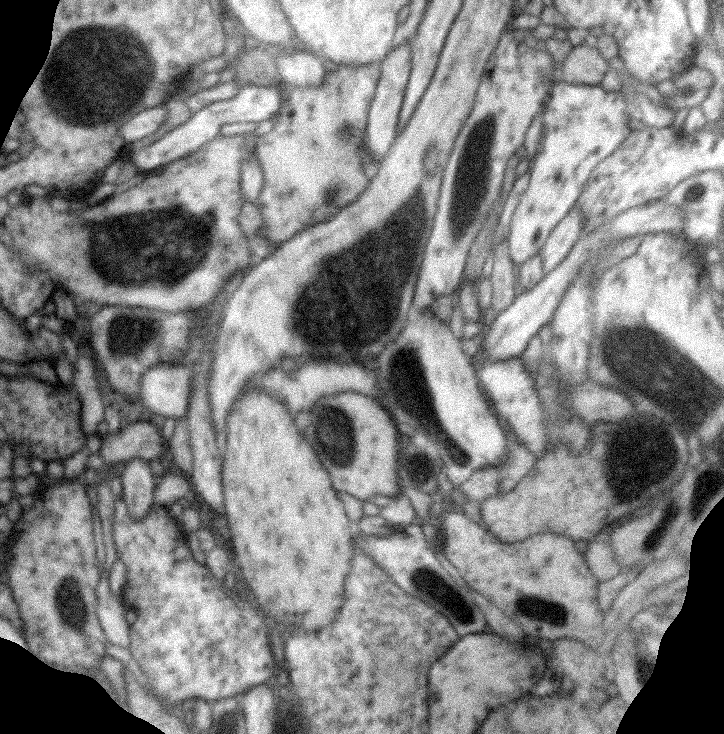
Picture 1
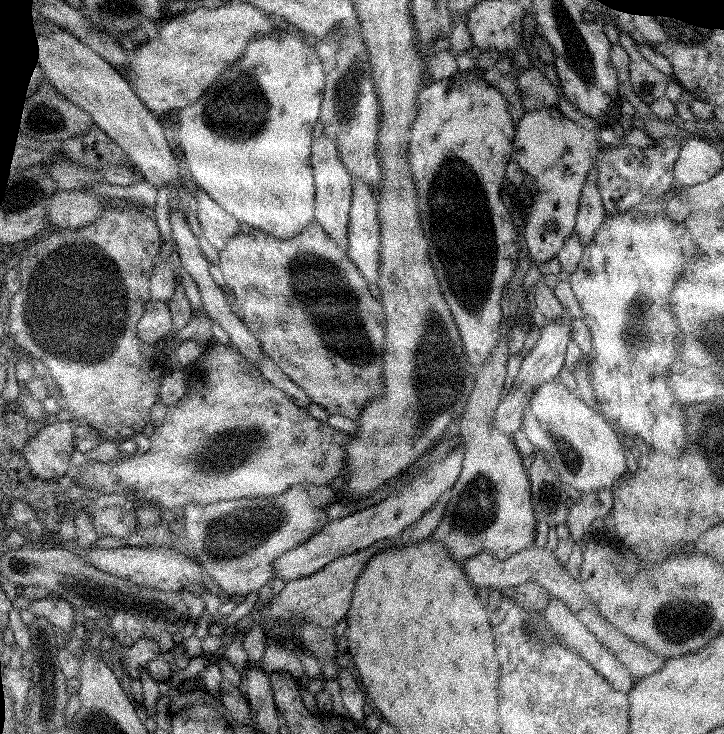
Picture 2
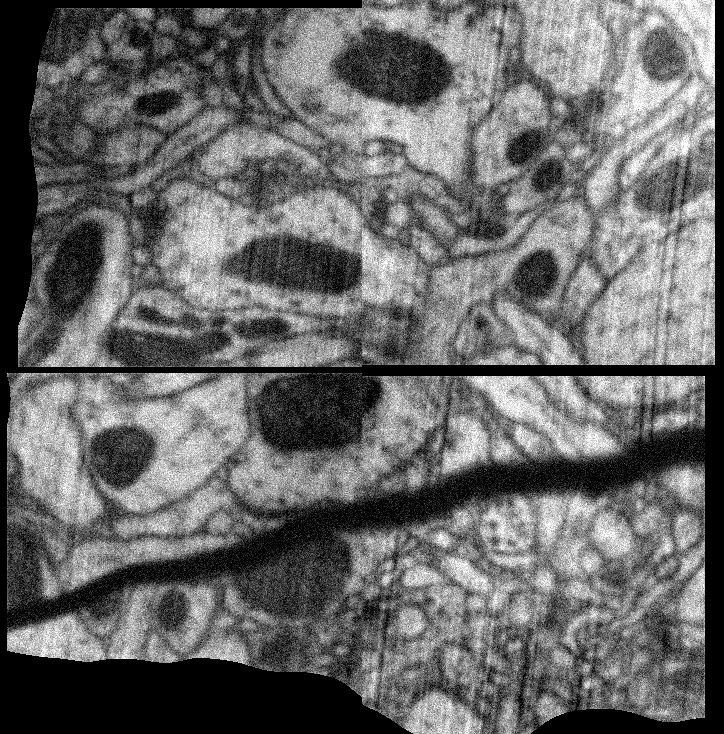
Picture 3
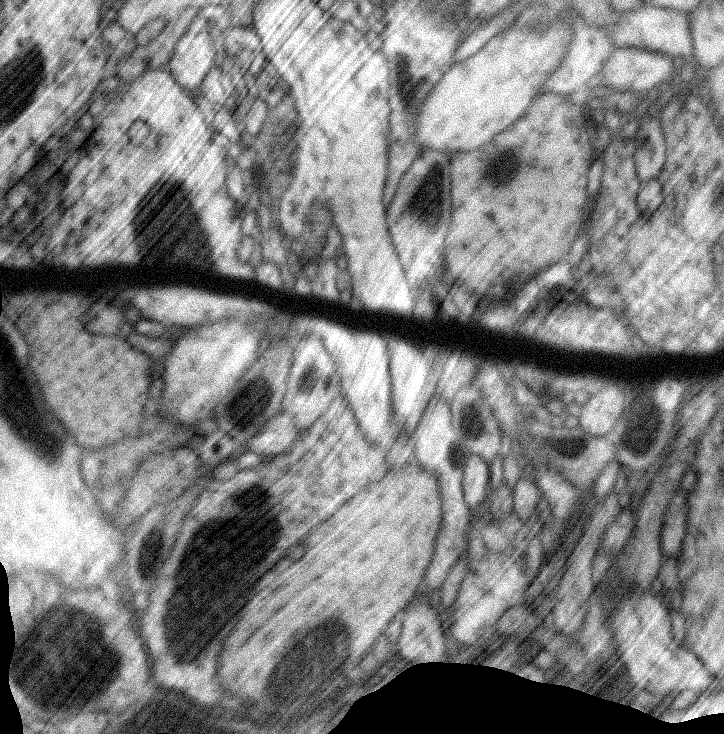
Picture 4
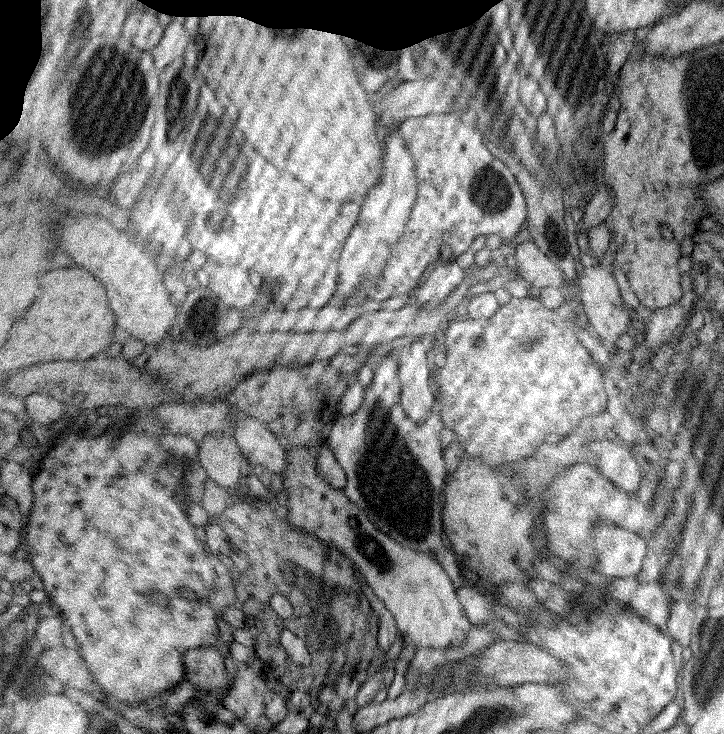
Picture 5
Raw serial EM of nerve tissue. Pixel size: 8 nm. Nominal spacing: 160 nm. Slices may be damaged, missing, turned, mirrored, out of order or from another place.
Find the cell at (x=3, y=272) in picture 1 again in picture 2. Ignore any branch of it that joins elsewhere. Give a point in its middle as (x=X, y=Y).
(x=114, y=513)

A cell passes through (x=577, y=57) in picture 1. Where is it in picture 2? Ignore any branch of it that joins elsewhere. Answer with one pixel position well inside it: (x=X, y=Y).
(x=538, y=94)

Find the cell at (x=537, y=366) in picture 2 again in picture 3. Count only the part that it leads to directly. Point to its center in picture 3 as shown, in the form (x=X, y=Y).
(x=437, y=220)

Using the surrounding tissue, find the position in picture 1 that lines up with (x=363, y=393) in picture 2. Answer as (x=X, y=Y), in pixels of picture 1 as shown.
(x=299, y=242)

